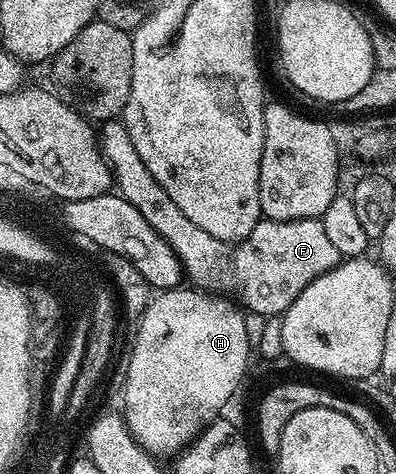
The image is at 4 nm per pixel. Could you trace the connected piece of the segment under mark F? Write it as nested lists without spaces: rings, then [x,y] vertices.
[[[123,121],[103,123],[98,130],[98,141],[120,197],[134,204],[134,208],[146,216],[146,224],[167,240],[178,256],[183,277],[187,281],[189,278],[195,289],[217,296],[231,296],[241,307],[249,306],[256,314],[283,316],[290,304],[294,304],[294,300],[298,300],[300,293],[314,284],[318,276],[340,265],[342,259],[338,248],[334,248],[334,243],[326,237],[326,228],[322,228],[318,218],[285,222],[264,218],[241,242],[218,240],[218,236],[202,232],[202,228],[194,225],[183,214],[182,208],[166,196],[166,188],[150,176],[150,168],[146,168],[138,152],[134,152],[134,144]]]

